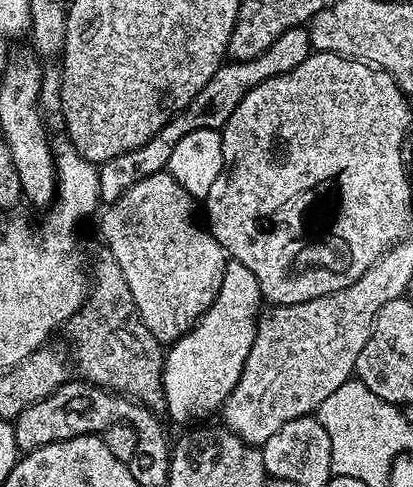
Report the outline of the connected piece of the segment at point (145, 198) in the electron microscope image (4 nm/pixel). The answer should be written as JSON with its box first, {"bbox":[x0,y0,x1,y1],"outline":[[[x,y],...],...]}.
{"bbox":[100,172,226,344],"outline":[[[167,172],[146,176],[134,188],[125,192],[118,201],[111,203],[100,222],[100,234],[108,241],[107,253],[118,262],[126,281],[130,284],[134,304],[141,314],[143,324],[163,344],[171,344],[187,333],[214,304],[222,288],[226,255],[216,237],[203,225],[196,226],[197,203]]]}

